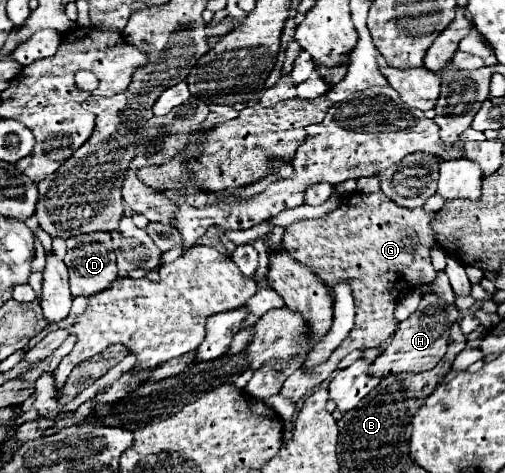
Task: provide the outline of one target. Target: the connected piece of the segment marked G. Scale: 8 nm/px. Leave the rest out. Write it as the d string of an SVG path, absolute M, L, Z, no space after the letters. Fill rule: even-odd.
M375 192L355 194L337 210L321 218L297 220L285 228L283 246L291 250L295 260L307 264L327 286L333 286L337 280L349 280L357 316L355 328L331 354L331 358L317 368L293 372L281 388L281 396L295 402L301 400L317 384L327 380L333 370L337 370L337 364L345 358L345 354L355 348L379 346L387 336L391 336L391 332L397 330L393 308L401 292L411 290L421 280L435 280L435 268L429 258L429 248L437 246L429 226L431 216L433 212L425 212L421 208L401 208L383 192ZM315 254L319 258L315 258Z

